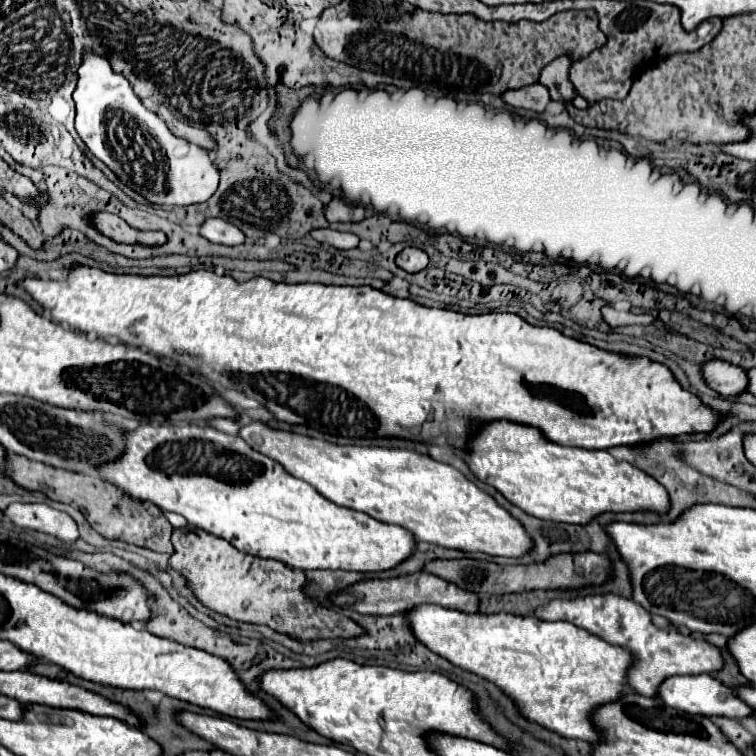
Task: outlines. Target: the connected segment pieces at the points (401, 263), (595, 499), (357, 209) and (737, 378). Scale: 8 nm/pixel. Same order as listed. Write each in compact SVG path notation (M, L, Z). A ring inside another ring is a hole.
M406 247L404 251L398 253L396 265L408 273L418 273L428 267L428 255L422 249L416 247Z
M492 421L492 423L486 423L486 427L484 425L480 427L480 433L476 433L470 439L468 465L478 475L480 481L496 487L508 501L518 505L528 515L534 515L546 521L586 525L594 517L610 511L612 513L650 511L658 515L664 515L670 511L668 491L656 479L652 479L642 469L630 465L628 461L616 461L608 451L562 447L562 445L550 443L544 439L544 435L538 429L510 423L510 421Z
M332 197L332 201L324 205L324 217L330 223L336 223L336 221L362 221L364 215L366 213L364 213L362 205L348 205L340 197Z
M710 359L700 365L700 371L706 385L718 391L720 395L738 395L746 391L748 379L746 379L744 369L738 365L732 365L720 359Z

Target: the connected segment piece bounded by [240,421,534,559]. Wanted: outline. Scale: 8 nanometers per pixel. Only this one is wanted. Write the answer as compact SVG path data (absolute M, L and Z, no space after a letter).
M260 421L240 429L240 437L256 451L292 471L296 479L314 485L314 489L332 503L368 513L382 523L400 525L412 531L418 541L466 553L512 559L524 557L534 549L534 541L522 523L500 507L494 497L458 469L434 461L428 455L402 449L332 445L298 433L276 431Z

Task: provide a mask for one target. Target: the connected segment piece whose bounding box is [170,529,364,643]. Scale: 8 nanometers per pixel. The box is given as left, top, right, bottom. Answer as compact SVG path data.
M174 529L172 545L174 555L170 557L170 565L188 577L188 585L206 607L230 619L266 625L272 631L292 635L292 639L300 639L302 643L364 635L364 629L356 621L326 609L304 593L308 579L300 569L292 569L276 559L260 559L236 551L232 543L202 529Z

